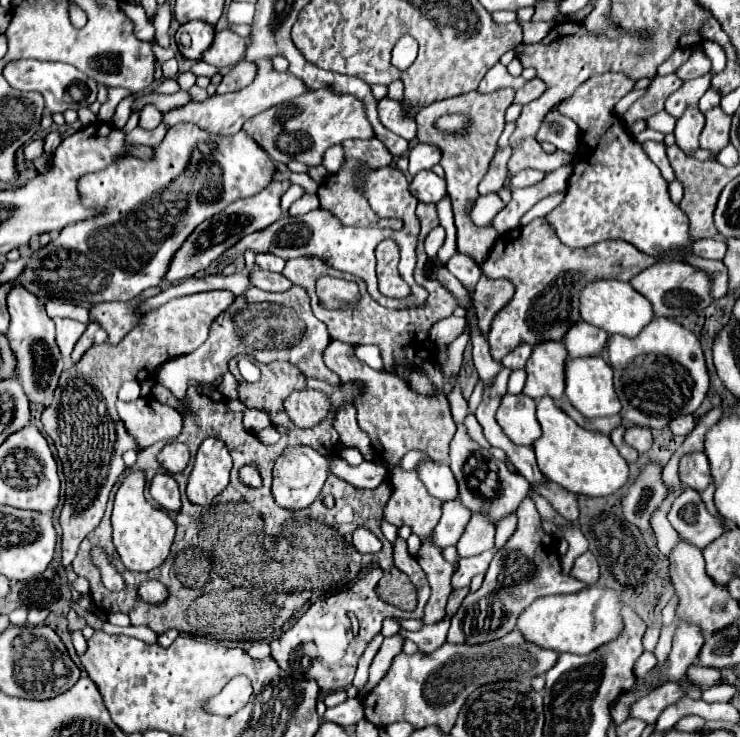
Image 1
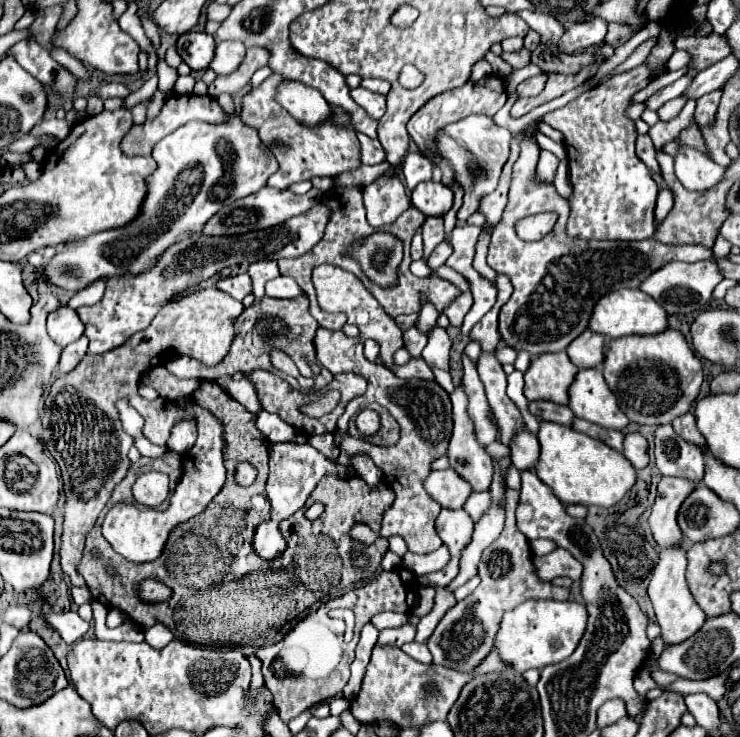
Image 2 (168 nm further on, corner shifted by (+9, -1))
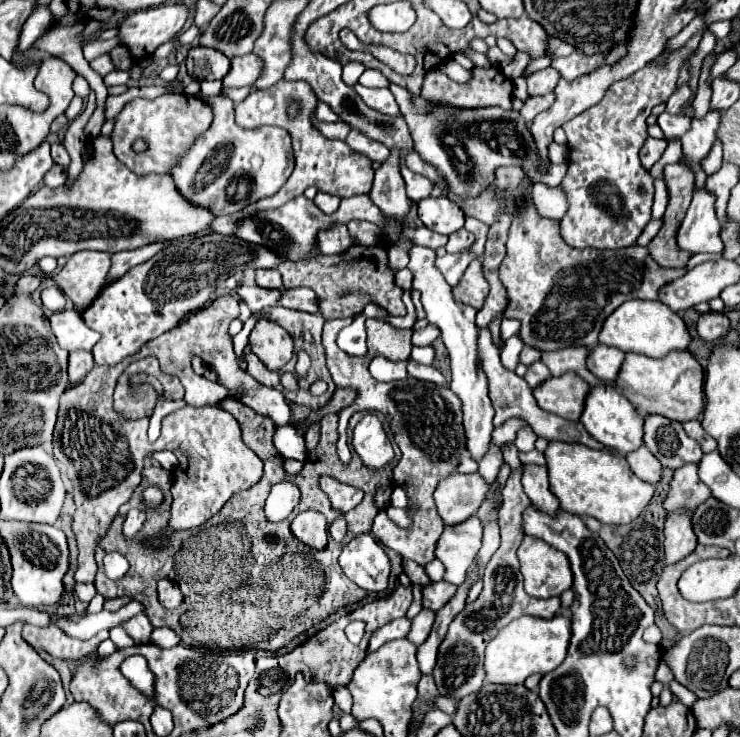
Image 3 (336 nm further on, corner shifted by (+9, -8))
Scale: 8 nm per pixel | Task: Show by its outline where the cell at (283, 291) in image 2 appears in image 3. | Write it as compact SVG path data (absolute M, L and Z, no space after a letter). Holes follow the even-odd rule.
M309 288L283 290L283 296L281 296L279 302L285 308L303 310L303 312L309 312L309 314L319 314L319 298Z

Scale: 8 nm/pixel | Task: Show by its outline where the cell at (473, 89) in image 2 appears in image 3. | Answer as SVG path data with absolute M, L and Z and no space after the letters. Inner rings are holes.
M431 68L431 72L425 76L423 88L421 88L421 96L431 102L431 104L451 104L451 106L459 106L459 108L477 108L477 106L501 106L505 110L511 110L511 98L513 98L513 82L509 78L505 78L505 74L501 72L501 68L473 68L471 70L471 80L467 84L459 84L453 82L445 72L441 72L439 68Z

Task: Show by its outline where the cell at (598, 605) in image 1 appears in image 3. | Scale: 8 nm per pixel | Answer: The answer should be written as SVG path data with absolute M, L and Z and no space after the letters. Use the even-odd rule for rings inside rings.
M521 616L507 624L487 646L485 652L485 682L489 684L523 684L531 674L545 674L555 670L567 656L567 644L571 638L571 620L555 616L541 620L533 616Z

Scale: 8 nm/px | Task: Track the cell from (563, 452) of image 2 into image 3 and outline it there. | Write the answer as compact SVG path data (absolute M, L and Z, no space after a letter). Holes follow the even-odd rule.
M549 442L545 450L551 492L559 498L561 508L575 516L593 516L601 524L623 526L641 516L655 494L655 486L639 480L625 456L609 450L593 450L583 444Z

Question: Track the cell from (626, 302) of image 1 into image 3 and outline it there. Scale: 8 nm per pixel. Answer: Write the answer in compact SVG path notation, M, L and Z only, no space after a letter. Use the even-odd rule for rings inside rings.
M629 300L623 302L607 320L603 326L603 332L599 334L599 342L607 346L615 346L623 352L637 352L651 356L651 358L663 358L673 350L687 350L691 344L691 334L687 330L685 320L673 312L663 302L649 302L649 300Z

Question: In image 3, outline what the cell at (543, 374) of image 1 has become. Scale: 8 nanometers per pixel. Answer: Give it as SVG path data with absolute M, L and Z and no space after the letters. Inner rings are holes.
M563 374L559 378L549 378L541 386L533 390L533 396L537 404L557 416L563 416L565 420L577 422L579 412L583 412L583 400L589 392L589 384L575 376L575 374Z

